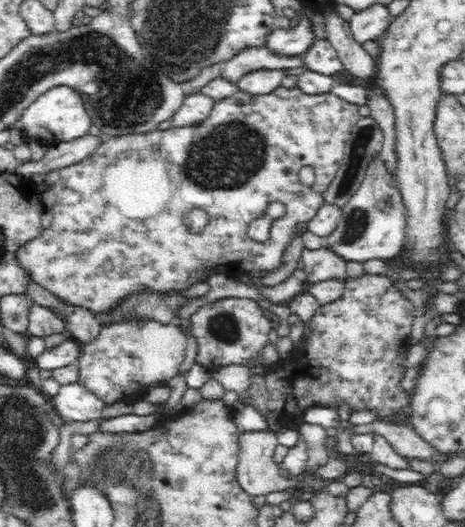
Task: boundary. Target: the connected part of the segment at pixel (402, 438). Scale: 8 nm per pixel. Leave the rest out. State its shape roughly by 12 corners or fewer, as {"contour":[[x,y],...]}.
{"contour":[[374,420],[385,437],[404,458],[443,461],[445,455],[406,425]]}

